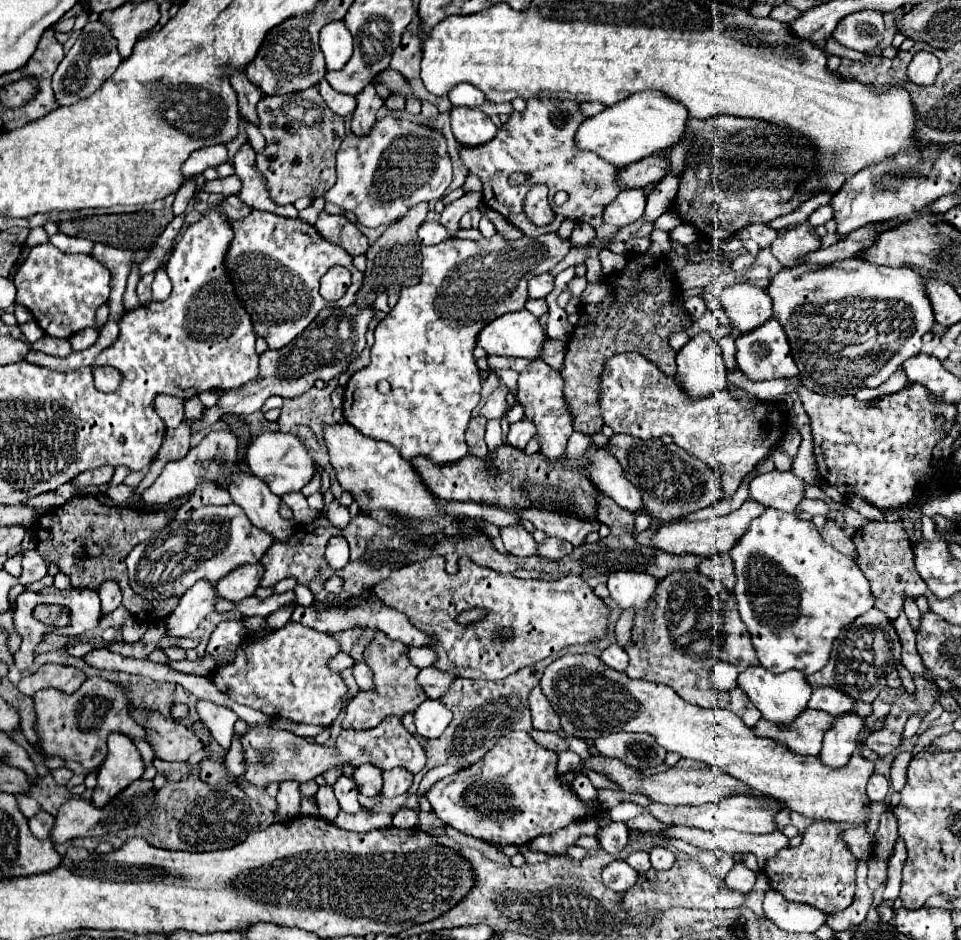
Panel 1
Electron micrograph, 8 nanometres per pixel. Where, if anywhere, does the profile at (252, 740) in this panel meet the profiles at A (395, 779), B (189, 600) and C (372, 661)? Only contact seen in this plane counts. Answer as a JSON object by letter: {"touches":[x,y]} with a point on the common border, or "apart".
{"A":{"touches":[400,766]},"B":"apart","C":{"touches":[374,726]}}

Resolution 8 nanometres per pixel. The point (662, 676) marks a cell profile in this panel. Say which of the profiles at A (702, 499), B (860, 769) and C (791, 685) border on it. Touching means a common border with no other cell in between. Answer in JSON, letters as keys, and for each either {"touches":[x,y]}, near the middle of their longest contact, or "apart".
{"A":"apart","B":{"touches":[690,702]},"C":{"touches":[756,707]}}

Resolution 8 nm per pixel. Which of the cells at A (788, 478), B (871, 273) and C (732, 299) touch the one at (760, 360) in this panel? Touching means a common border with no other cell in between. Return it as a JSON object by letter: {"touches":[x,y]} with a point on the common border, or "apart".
{"A":"apart","B":{"touches":[788,344]},"C":{"touches":[757,327]}}

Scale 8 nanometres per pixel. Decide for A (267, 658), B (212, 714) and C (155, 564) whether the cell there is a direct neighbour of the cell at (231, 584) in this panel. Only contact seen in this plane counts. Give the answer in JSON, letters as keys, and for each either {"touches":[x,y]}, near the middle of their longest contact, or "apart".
{"A":"apart","B":"apart","C":{"touches":[235,569]}}

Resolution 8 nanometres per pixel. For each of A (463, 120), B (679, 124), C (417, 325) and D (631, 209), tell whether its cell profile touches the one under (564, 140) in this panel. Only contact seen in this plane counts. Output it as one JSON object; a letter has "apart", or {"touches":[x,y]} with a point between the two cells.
{"A":{"touches":[481,145]},"B":{"touches":[592,150]},"C":{"touches":[528,236]},"D":{"touches":[609,205]}}

